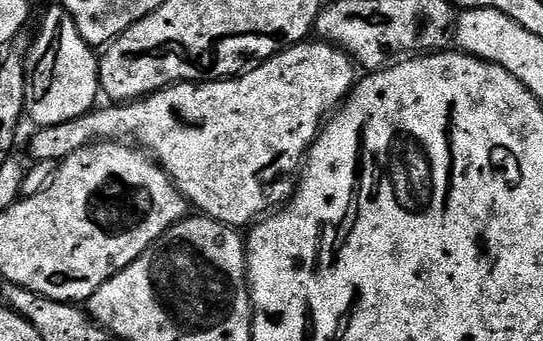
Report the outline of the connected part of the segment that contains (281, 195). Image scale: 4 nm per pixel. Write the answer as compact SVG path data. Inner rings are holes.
M304 42L294 44L292 48L286 48L283 52L276 52L270 60L255 65L254 68L244 71L242 74L229 80L212 80L210 82L196 82L193 84L172 84L170 88L163 88L160 92L154 92L151 96L144 96L142 100L133 100L122 106L107 106L111 108L96 107L83 116L73 118L69 122L54 124L48 128L40 127L31 136L31 157L36 160L53 160L62 162L69 154L81 150L87 144L96 142L130 142L140 149L146 150L153 157L156 164L166 172L167 177L177 186L180 194L186 198L192 209L198 210L202 215L215 220L219 224L226 224L229 228L236 230L246 229L254 225L264 214L278 209L287 203L295 194L297 177L305 163L305 157L315 143L325 121L346 101L351 95L352 88L357 83L357 65L342 48L326 42Z

